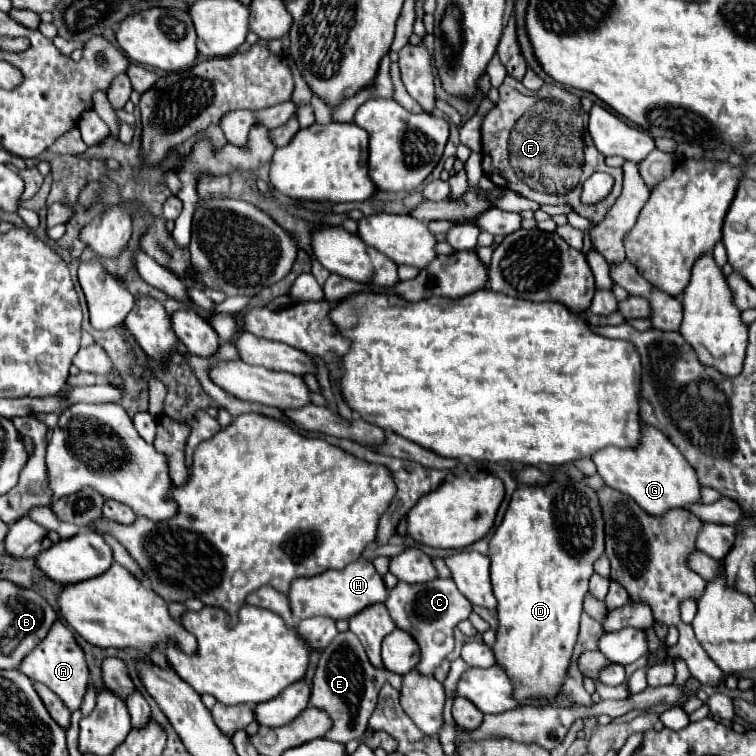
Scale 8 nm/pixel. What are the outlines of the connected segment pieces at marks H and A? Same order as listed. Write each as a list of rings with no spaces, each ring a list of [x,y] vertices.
[[[360,558],[342,570],[326,570],[318,576],[296,578],[290,584],[290,590],[286,596],[290,600],[292,616],[296,620],[312,618],[312,616],[330,616],[334,620],[340,620],[340,618],[348,620],[358,610],[364,610],[366,606],[376,602],[384,602],[388,592],[384,588],[382,576],[374,570],[372,562],[366,562]]]
[[[56,622],[50,628],[48,636],[24,658],[24,662],[20,664],[20,672],[24,672],[28,678],[48,686],[66,704],[66,708],[70,712],[80,708],[84,694],[88,690],[88,668],[86,668],[84,652],[78,646],[78,642],[74,640],[72,630],[66,628],[62,622]]]

